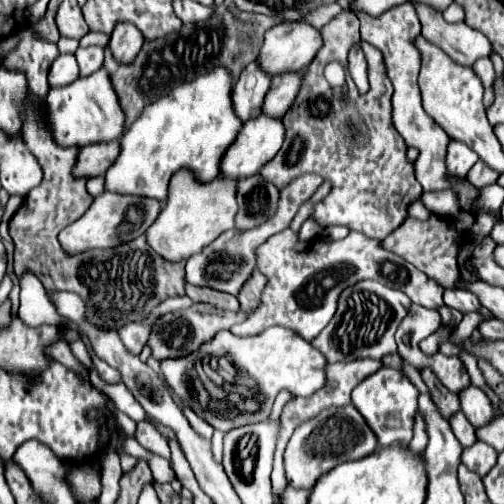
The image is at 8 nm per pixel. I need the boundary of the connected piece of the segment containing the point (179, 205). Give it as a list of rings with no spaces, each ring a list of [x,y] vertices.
[[[178,170],[168,188],[168,200],[154,220],[154,224],[146,230],[146,242],[154,252],[158,252],[168,262],[188,260],[190,256],[202,252],[204,246],[214,242],[222,232],[234,228],[234,212],[238,210],[236,200],[236,182],[218,176],[212,182],[200,184],[194,182],[190,170]]]

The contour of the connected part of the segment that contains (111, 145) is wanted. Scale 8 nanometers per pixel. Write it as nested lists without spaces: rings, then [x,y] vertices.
[[[102,142],[102,144],[90,144],[86,148],[80,148],[78,160],[72,168],[74,176],[78,178],[94,178],[94,176],[104,176],[106,170],[114,164],[116,156],[120,152],[120,142]]]

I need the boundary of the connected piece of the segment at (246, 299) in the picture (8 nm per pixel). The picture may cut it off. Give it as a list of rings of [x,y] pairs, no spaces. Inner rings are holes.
[[[254,270],[252,276],[248,278],[248,282],[238,292],[240,306],[244,310],[252,310],[252,308],[260,306],[260,292],[262,292],[264,286],[266,286],[266,276],[262,276],[258,270]]]

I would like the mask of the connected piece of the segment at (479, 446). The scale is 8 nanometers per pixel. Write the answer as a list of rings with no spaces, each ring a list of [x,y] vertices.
[[[476,440],[474,446],[468,446],[462,452],[462,464],[468,466],[478,476],[486,476],[486,472],[490,472],[490,468],[494,466],[496,456],[498,456],[498,452],[490,444]]]

